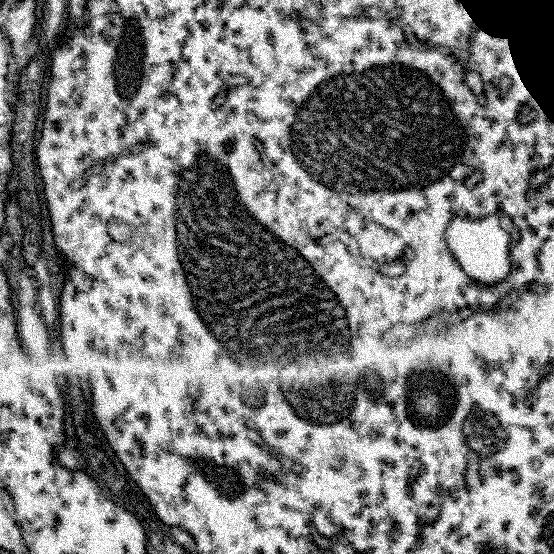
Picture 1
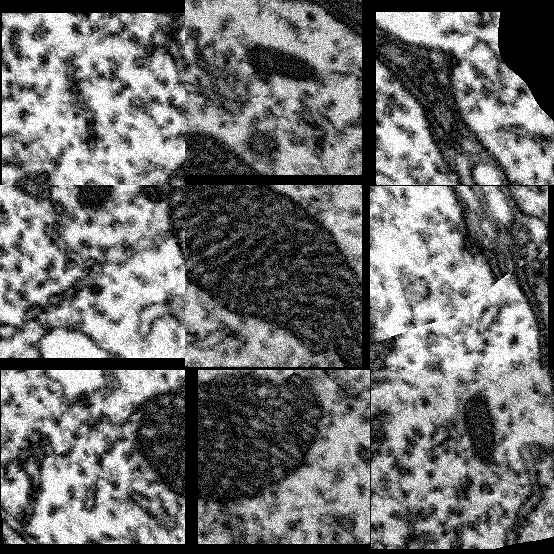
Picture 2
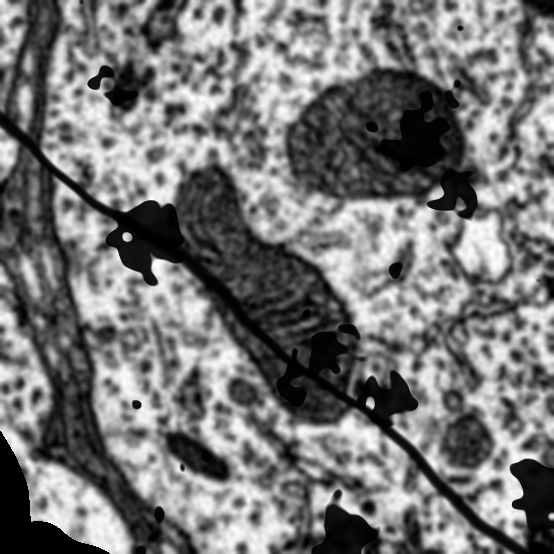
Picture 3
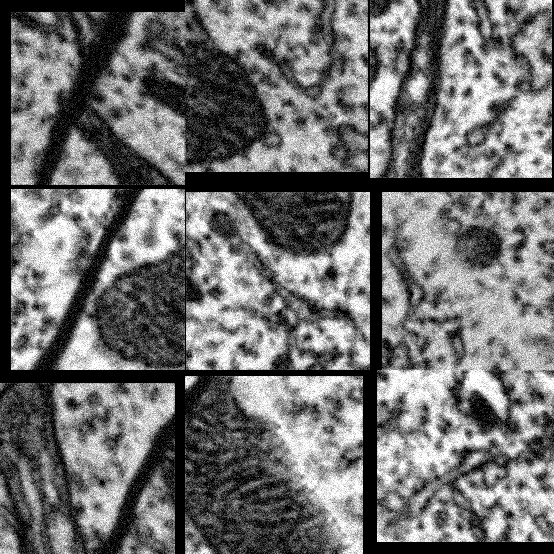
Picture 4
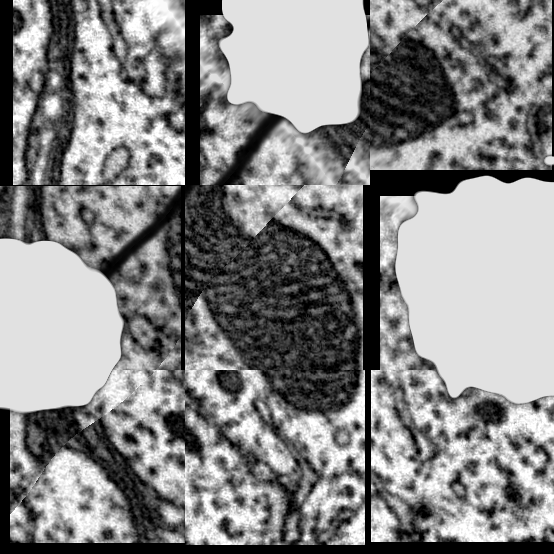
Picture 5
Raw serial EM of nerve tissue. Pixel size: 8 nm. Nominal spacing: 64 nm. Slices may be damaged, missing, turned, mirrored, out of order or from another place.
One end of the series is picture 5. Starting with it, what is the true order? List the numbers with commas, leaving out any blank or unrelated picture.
5, 4, 3, 2, 1

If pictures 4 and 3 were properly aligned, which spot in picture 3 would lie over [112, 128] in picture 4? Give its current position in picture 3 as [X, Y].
[125, 482]

